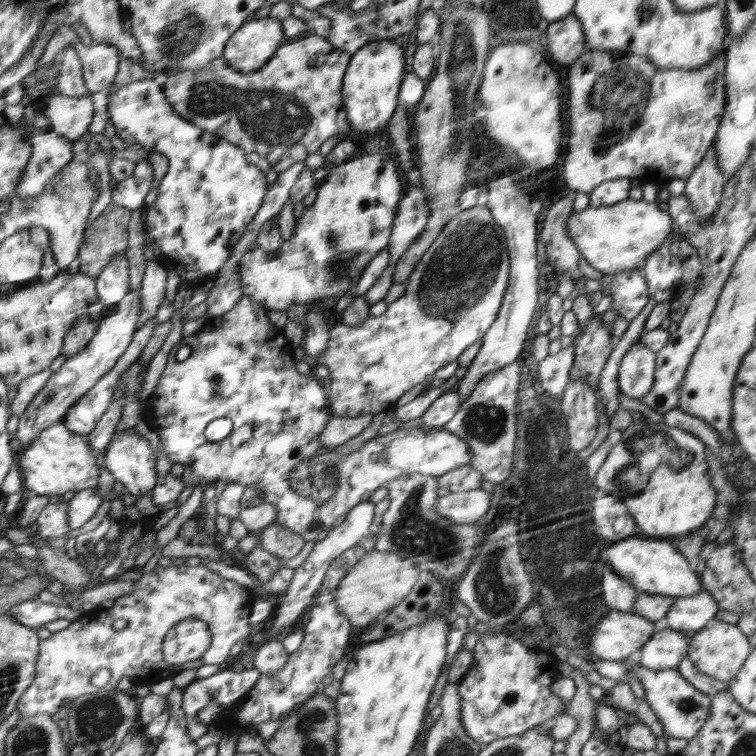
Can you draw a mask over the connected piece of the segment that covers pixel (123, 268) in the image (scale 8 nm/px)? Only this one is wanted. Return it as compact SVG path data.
M122 255L122 258L110 261L97 276L98 303L102 303L106 309L114 307L114 304L119 305L128 290L128 262Z

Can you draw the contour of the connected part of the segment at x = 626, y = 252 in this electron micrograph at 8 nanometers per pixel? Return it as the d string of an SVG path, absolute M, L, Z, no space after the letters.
M628 198L608 206L588 206L582 211L573 211L566 220L566 225L579 256L584 257L590 266L608 276L624 270L641 271L648 254L656 252L672 232L670 214L658 208L656 202L652 204L643 198Z

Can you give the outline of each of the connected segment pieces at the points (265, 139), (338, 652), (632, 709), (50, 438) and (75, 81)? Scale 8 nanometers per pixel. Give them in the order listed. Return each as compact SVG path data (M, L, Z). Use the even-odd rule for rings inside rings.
M312 33L300 40L284 43L274 58L256 72L240 73L220 58L210 62L205 69L186 70L178 76L171 76L164 93L173 110L182 118L201 127L203 131L219 134L220 138L240 146L246 154L256 152L266 156L273 166L272 170L280 174L292 164L305 161L316 153L328 138L338 136L339 140L344 140L347 132L352 130L342 98L345 74L351 60L349 53Z
M357 545L348 549L330 564L322 586L315 593L313 607L308 614L308 625L304 628L305 636L302 645L296 652L290 654L286 665L282 666L278 673L261 674L256 684L244 696L236 700L235 704L224 707L222 713L212 722L218 730L239 737L241 734L246 734L248 730L257 730L260 724L270 720L284 720L294 709L300 708L314 697L314 692L322 684L322 678L342 658L346 644L350 640L350 624L346 620L346 615L340 611L335 594L349 571L365 557L366 551Z
M617 683L608 691L610 692L608 700L610 700L612 706L622 709L624 713L636 715L636 718L642 724L646 724L646 726L649 726L654 731L654 736L661 736L664 740L669 738L668 735L664 735L662 723L658 721L650 705L646 700L636 697L628 683Z
M60 423L50 426L30 448L18 449L18 466L24 472L26 491L36 491L38 495L62 496L70 491L77 493L98 486L100 454L89 445L88 440L86 435L75 433Z
M67 45L60 55L61 73L57 78L57 90L69 97L91 95L86 91L81 62L73 45Z

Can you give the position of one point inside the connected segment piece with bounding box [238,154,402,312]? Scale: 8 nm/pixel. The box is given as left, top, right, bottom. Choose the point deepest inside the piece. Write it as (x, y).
(350, 221)

